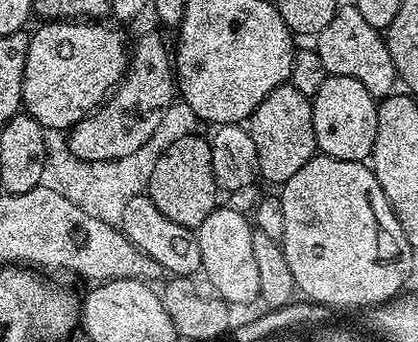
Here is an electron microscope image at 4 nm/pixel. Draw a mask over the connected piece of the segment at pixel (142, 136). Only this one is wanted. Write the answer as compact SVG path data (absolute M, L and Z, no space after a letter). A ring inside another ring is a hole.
M148 31L137 37L133 47L131 44L124 78L116 84L108 98L67 132L70 152L88 162L114 161L115 158L127 157L154 137L154 129L161 123L166 109L177 99L174 59L169 44L167 47L162 36Z

